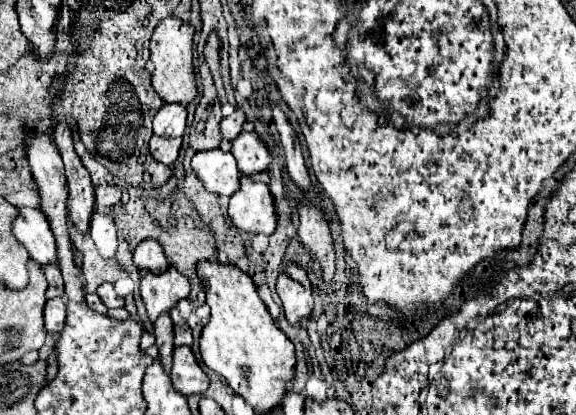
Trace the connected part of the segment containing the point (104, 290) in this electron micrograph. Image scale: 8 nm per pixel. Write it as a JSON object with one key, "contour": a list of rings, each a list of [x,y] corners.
{"contour":[[[101,284],[97,288],[97,294],[101,298],[101,302],[107,306],[107,308],[123,308],[125,306],[125,300],[117,296],[117,292],[113,290],[113,284]]]}

